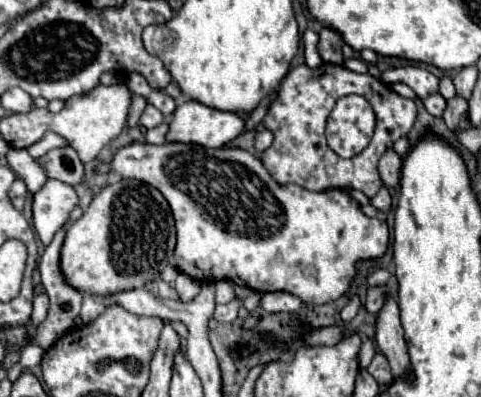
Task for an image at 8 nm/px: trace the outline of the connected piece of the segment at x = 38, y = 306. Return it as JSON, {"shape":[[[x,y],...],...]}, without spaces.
{"shape":[[[45,292],[35,294],[33,298],[33,314],[31,314],[31,326],[39,326],[47,318],[49,310],[49,296]]]}

